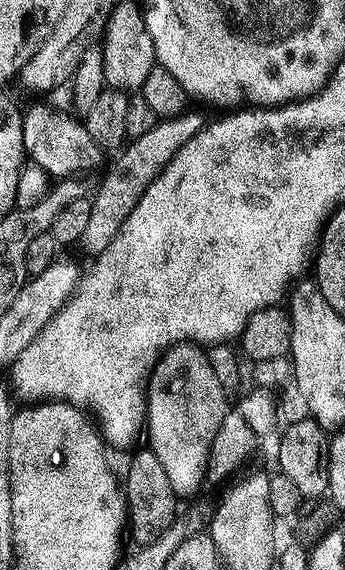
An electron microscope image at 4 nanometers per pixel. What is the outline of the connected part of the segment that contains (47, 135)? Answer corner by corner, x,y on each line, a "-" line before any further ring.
35,106
23,114
26,157
55,180
82,176
86,170
97,169
105,158
105,151
89,136
86,125
78,117
68,114
50,110
47,106

